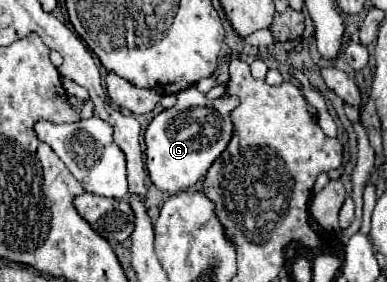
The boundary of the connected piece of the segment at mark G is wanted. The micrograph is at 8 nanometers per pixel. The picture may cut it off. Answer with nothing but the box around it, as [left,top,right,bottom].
[146,86,238,194]

